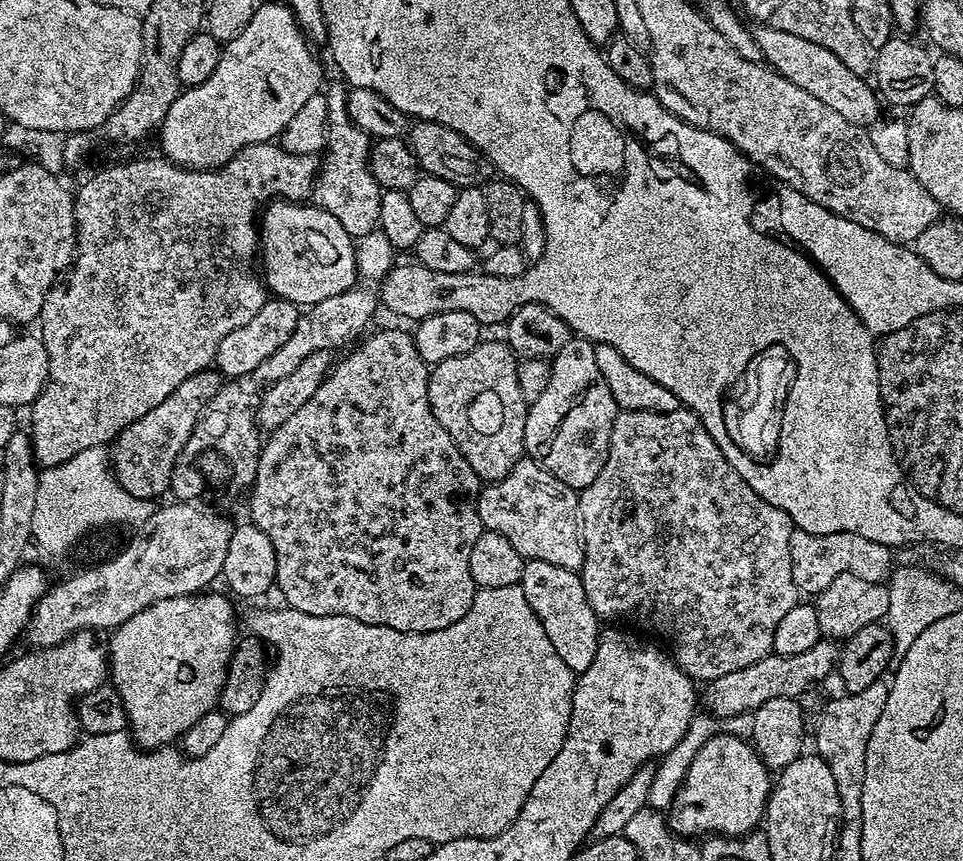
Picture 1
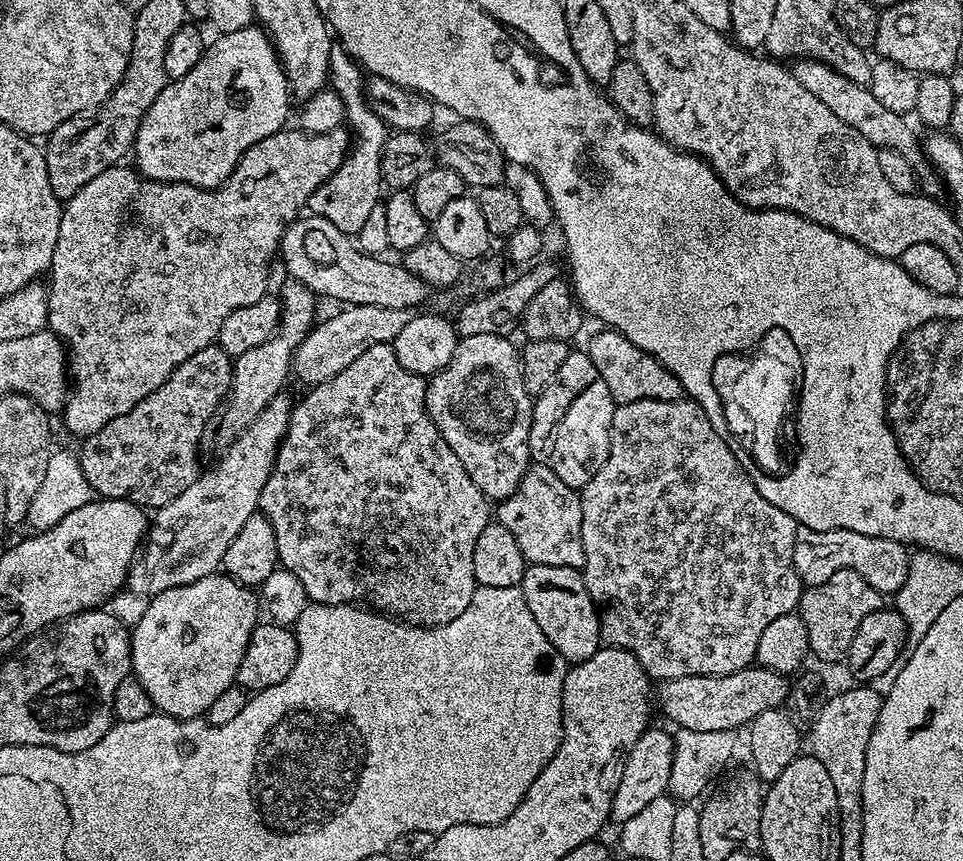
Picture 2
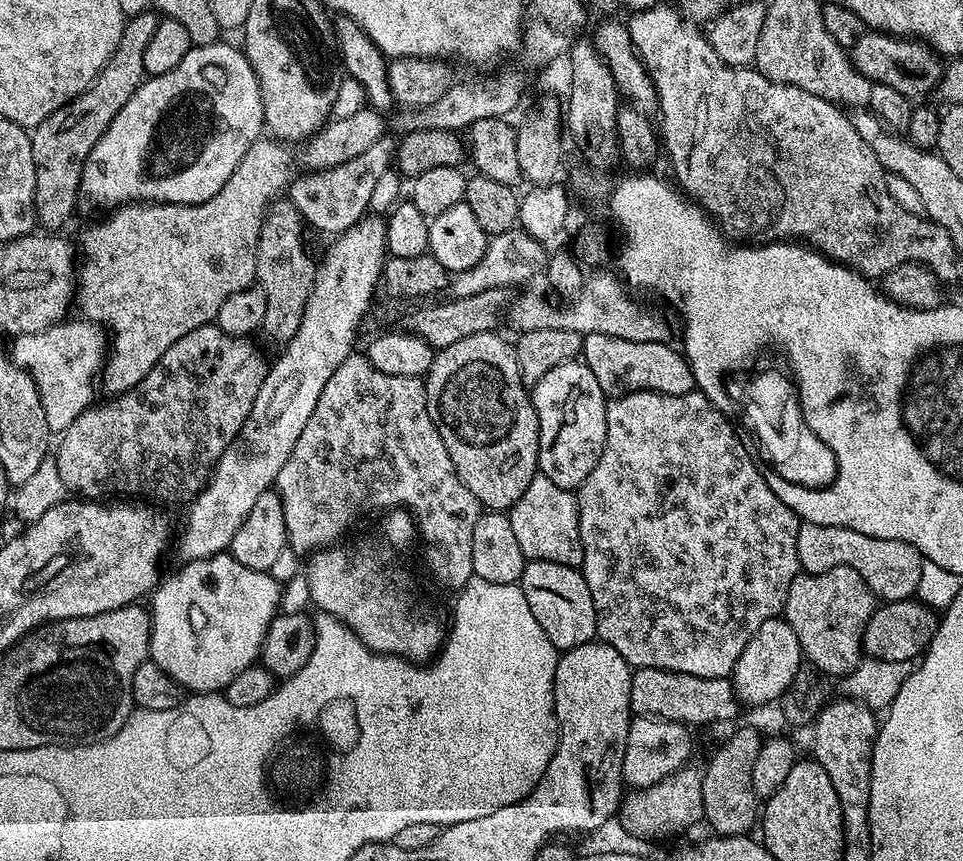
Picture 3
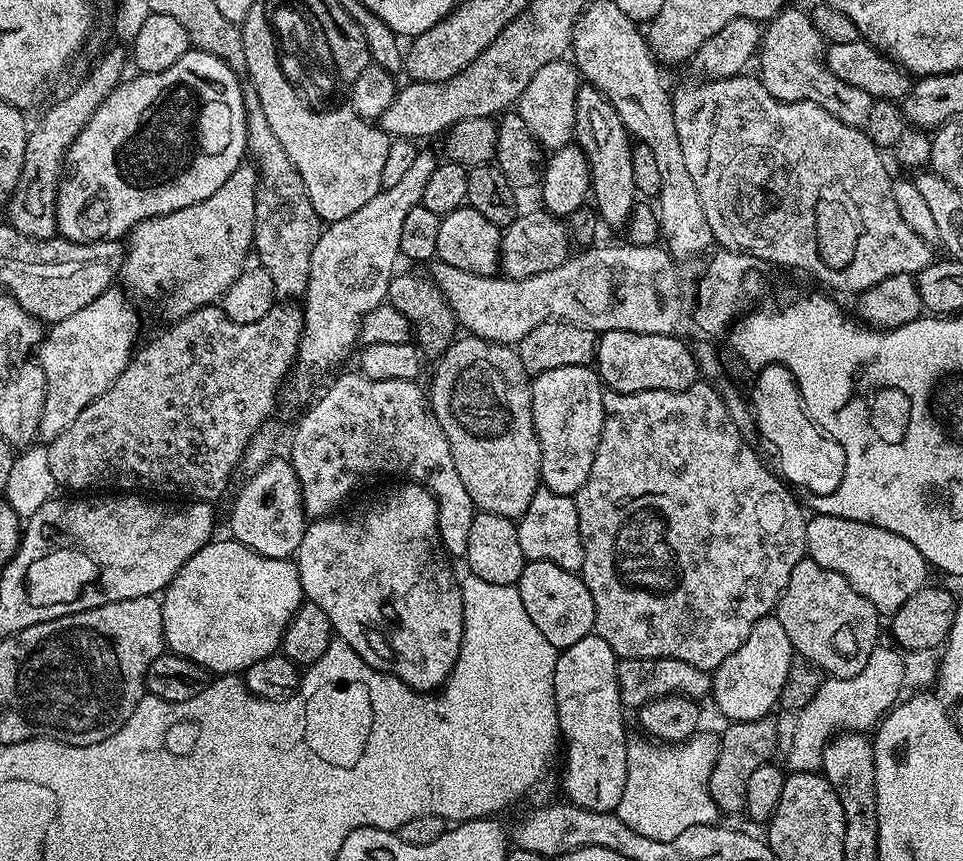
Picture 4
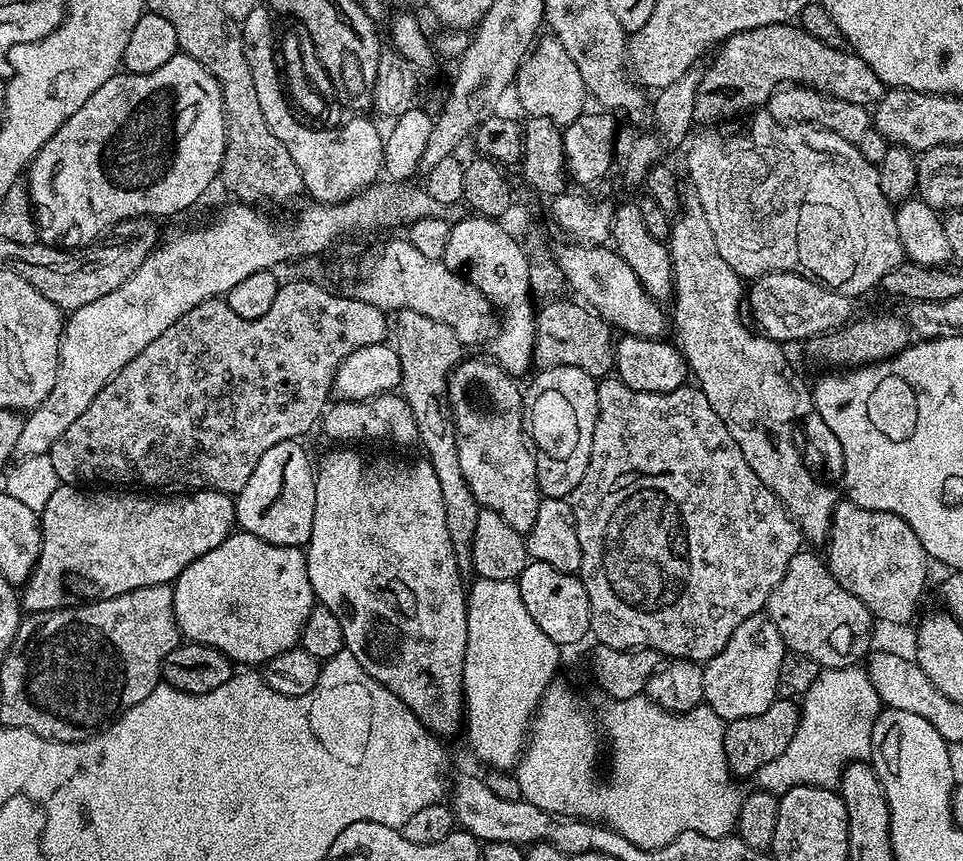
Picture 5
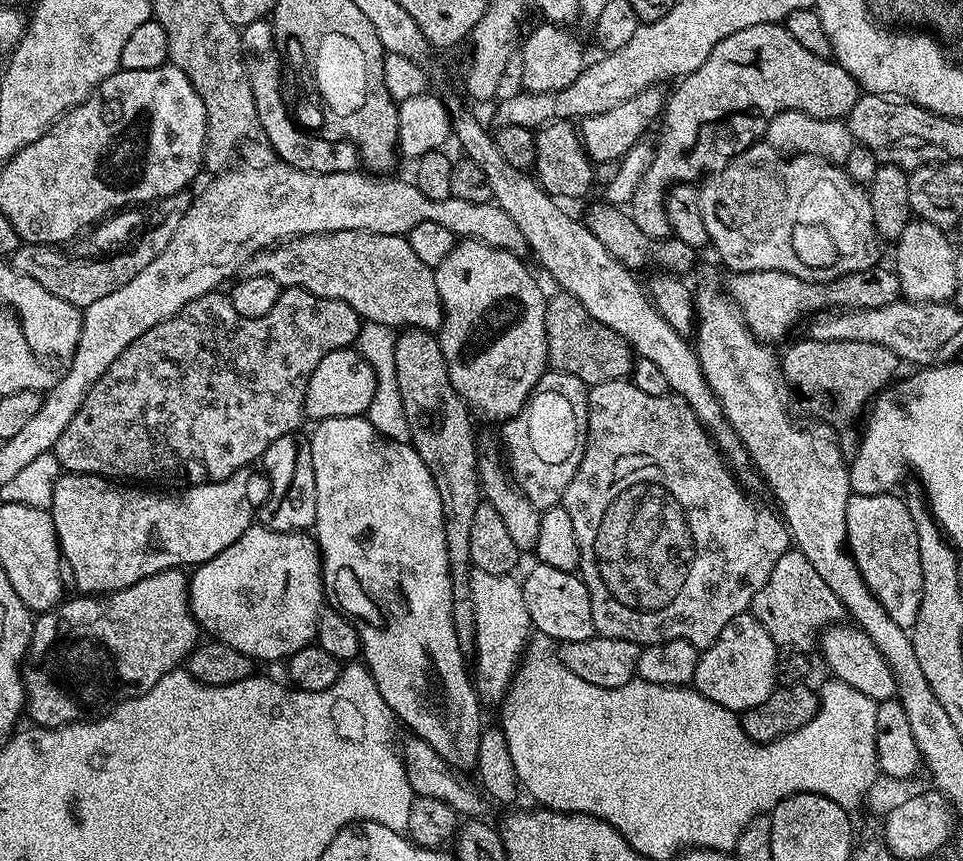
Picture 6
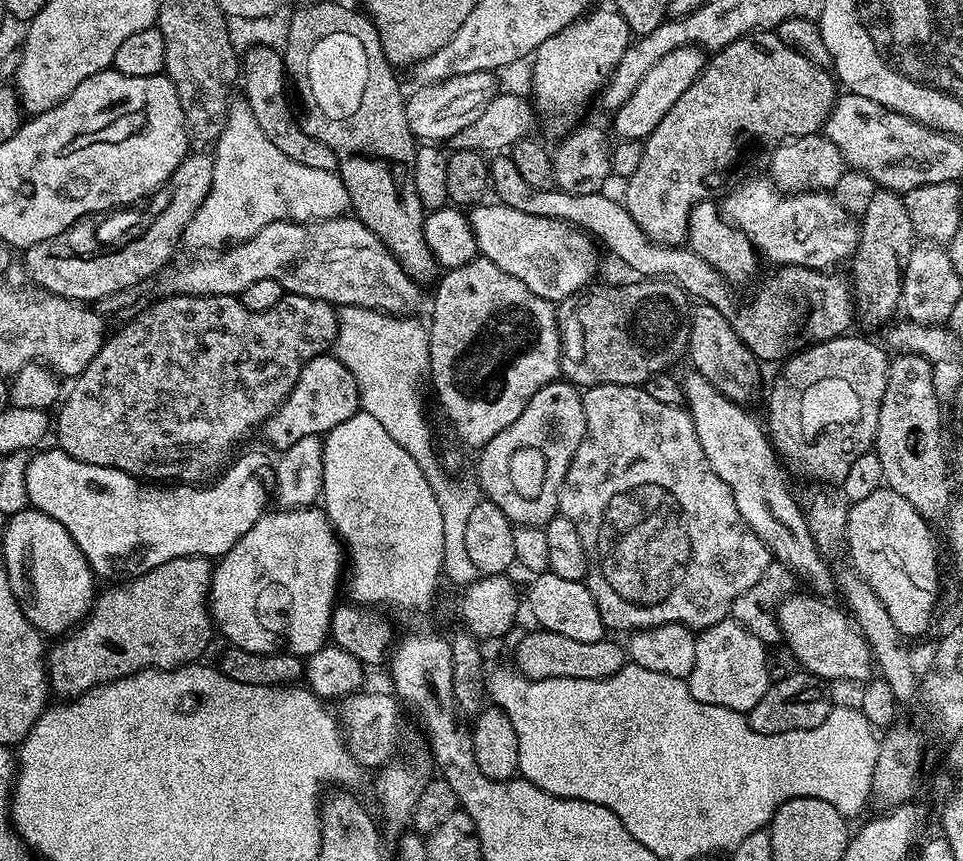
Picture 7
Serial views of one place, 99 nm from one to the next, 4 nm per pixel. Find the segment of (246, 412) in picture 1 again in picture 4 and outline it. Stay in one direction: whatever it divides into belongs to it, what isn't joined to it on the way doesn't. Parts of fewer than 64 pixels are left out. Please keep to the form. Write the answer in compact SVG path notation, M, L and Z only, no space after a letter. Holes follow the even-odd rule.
M248 82L243 89L248 127L247 155L258 177L252 231L254 256L260 259L257 260L259 267L264 268L273 279L277 297L300 298L308 288L310 254L314 254L314 246L322 231L322 221L310 202L294 162L287 157L281 143L270 130L254 86Z

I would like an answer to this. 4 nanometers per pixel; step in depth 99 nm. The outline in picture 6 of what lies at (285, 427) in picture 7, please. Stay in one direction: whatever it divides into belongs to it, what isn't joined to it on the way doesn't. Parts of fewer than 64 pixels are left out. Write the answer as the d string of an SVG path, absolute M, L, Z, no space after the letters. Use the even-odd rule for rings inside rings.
M355 347L339 348L322 362L310 374L310 382L304 399L304 414L309 421L319 422L326 418L342 418L343 416L363 416L374 402L376 393L376 375L366 362L366 358Z

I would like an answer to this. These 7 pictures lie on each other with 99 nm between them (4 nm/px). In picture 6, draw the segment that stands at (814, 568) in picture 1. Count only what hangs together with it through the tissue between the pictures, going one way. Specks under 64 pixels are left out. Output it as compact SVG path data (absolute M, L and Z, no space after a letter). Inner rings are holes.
M883 492L877 496L862 494L853 495L846 502L846 534L848 542L847 551L851 552L866 586L882 602L886 614L898 622L905 630L911 630L918 618L919 600L922 598L922 568L918 562L918 538L916 527L910 518L910 510L903 499L899 500L892 492Z

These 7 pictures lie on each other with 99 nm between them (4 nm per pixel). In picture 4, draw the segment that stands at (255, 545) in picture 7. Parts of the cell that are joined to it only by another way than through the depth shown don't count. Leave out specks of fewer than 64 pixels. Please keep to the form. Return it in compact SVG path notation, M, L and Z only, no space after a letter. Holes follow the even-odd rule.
M216 538L206 546L202 546L202 550L198 550L198 554L194 554L194 558L190 558L186 562L186 566L182 566L182 570L178 570L178 574L168 583L168 587L162 593L160 605L162 606L164 643L167 651L202 666L208 673L215 674L217 677L243 674L250 666L254 666L254 662L262 662L268 656L277 655L278 649L284 642L286 626L292 621L294 614L300 609L300 605L305 603L305 600L306 597L302 590L300 575L295 563L291 559L279 560L278 558L266 558L262 554L258 554L254 550L242 546L237 540L231 538L219 540L219 538Z

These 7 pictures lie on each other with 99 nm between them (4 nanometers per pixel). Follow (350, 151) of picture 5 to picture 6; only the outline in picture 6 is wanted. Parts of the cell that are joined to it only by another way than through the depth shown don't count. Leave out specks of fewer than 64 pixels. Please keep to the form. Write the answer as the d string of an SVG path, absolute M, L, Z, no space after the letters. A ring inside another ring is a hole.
M267 19L255 20L243 25L240 33L240 45L244 51L244 65L246 74L250 78L250 90L254 90L254 106L258 114L258 128L269 144L274 148L274 153L285 164L294 166L298 170L307 172L325 172L334 174L335 172L355 172L358 168L358 157L356 155L356 145L350 140L325 140L323 135L316 136L308 133L299 125L293 123L291 113L284 104L284 89L282 85L282 61L280 50L276 47L276 34L272 31L272 25Z

